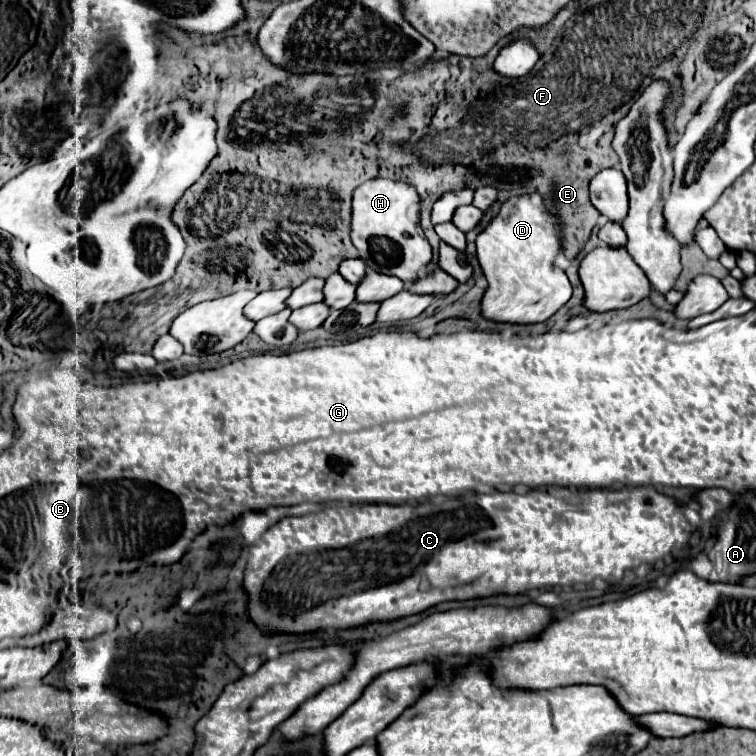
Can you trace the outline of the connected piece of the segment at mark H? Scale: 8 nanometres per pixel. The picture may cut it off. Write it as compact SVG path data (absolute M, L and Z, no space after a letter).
M371 179L355 189L353 193L353 215L351 215L351 241L365 261L367 269L395 275L403 283L419 279L421 271L431 261L431 245L419 225L419 195L403 183L391 179Z

